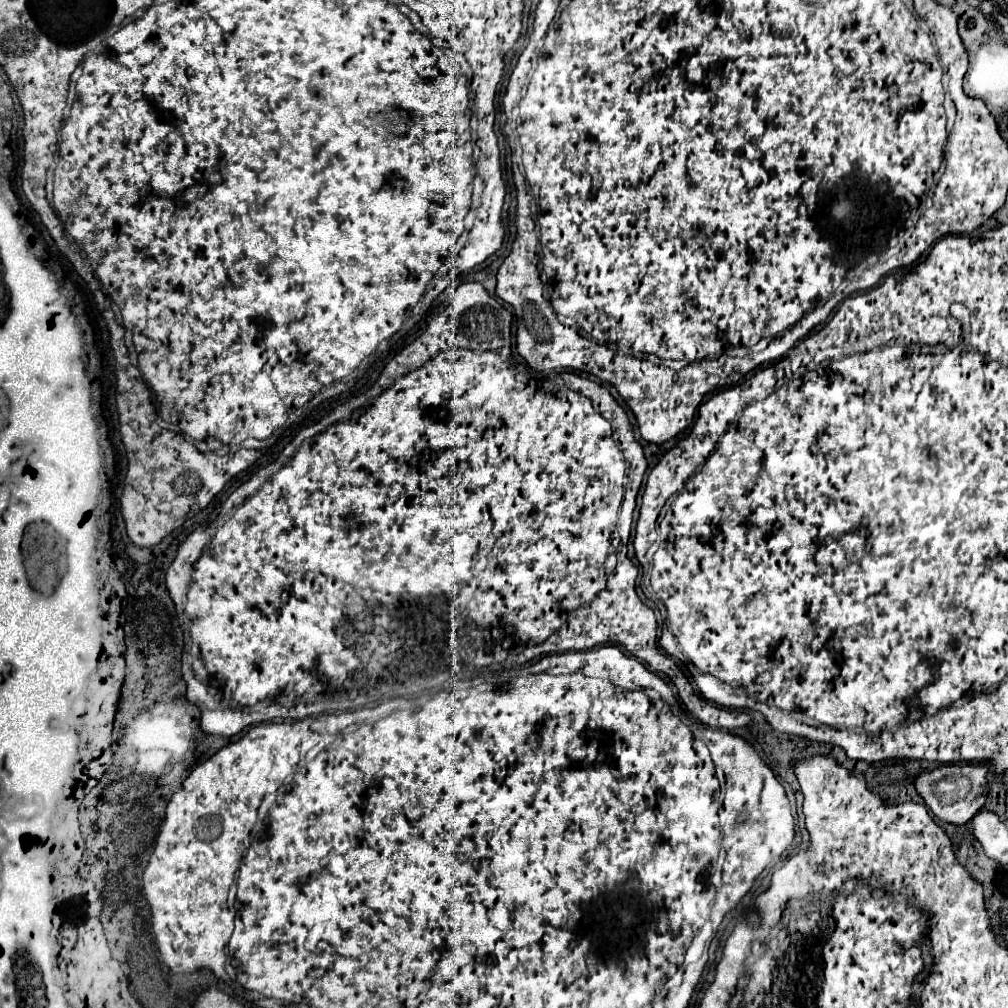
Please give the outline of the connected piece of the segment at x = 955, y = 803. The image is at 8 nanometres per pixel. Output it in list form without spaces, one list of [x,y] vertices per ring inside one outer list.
[[[943,765],[939,769],[921,773],[915,787],[935,817],[953,825],[965,825],[977,811],[983,809],[987,801],[987,765]]]

